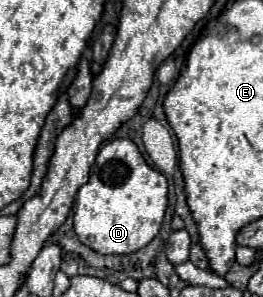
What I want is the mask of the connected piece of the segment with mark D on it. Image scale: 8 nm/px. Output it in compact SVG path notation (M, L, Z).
M127 138L107 142L91 168L89 182L75 198L73 228L81 244L99 254L131 254L147 246L159 232L167 208L167 178L153 170L135 142Z

